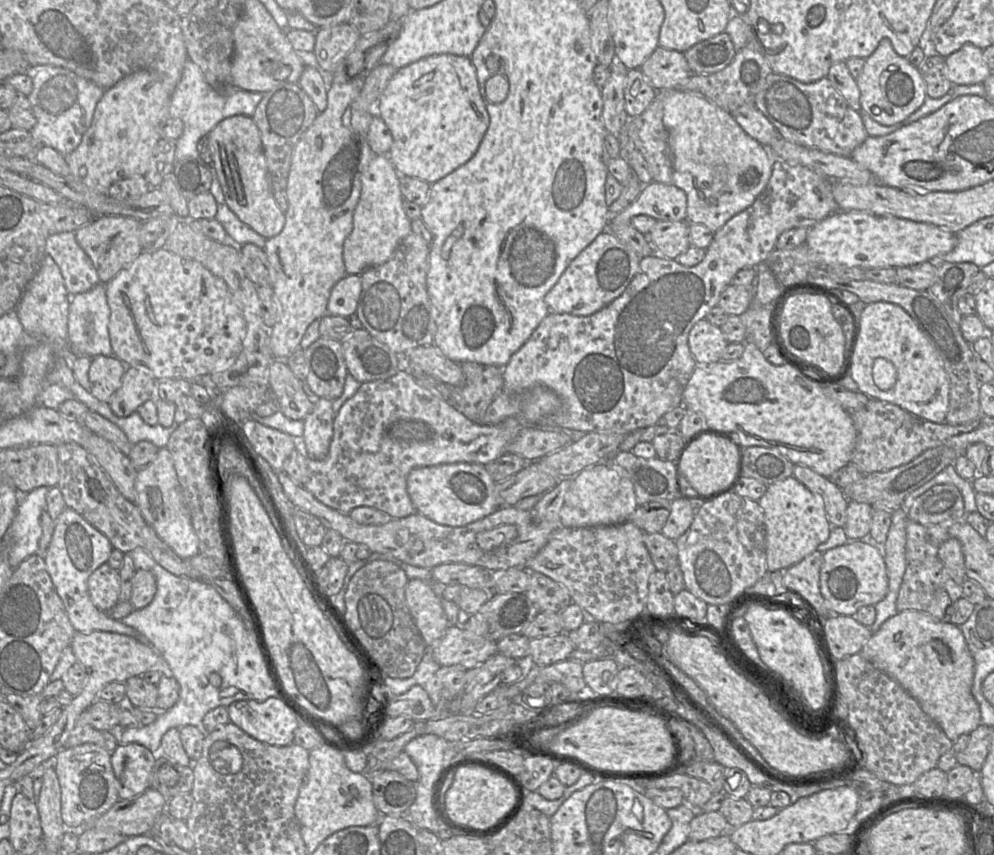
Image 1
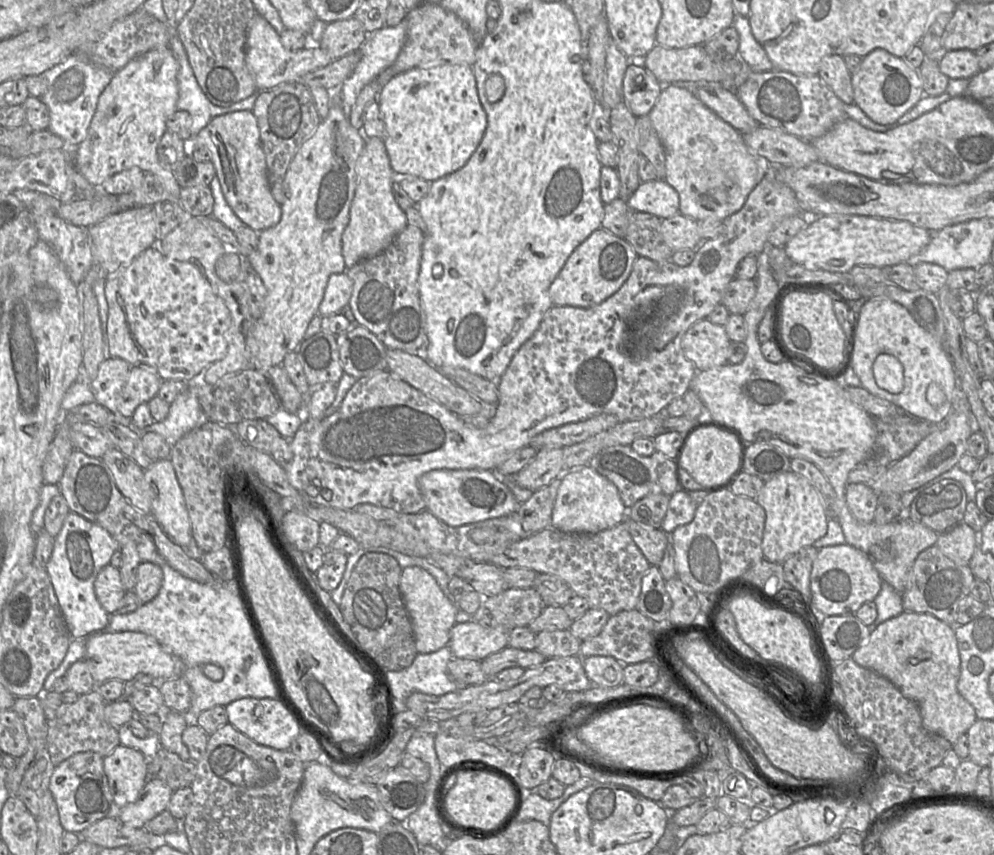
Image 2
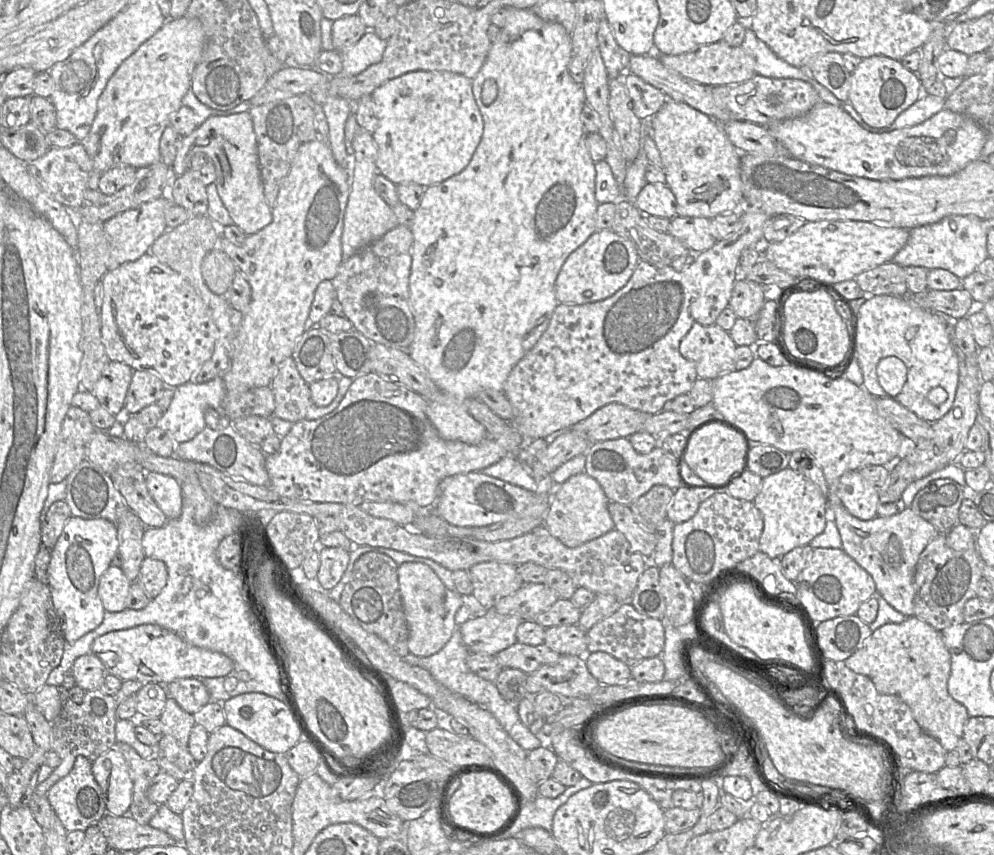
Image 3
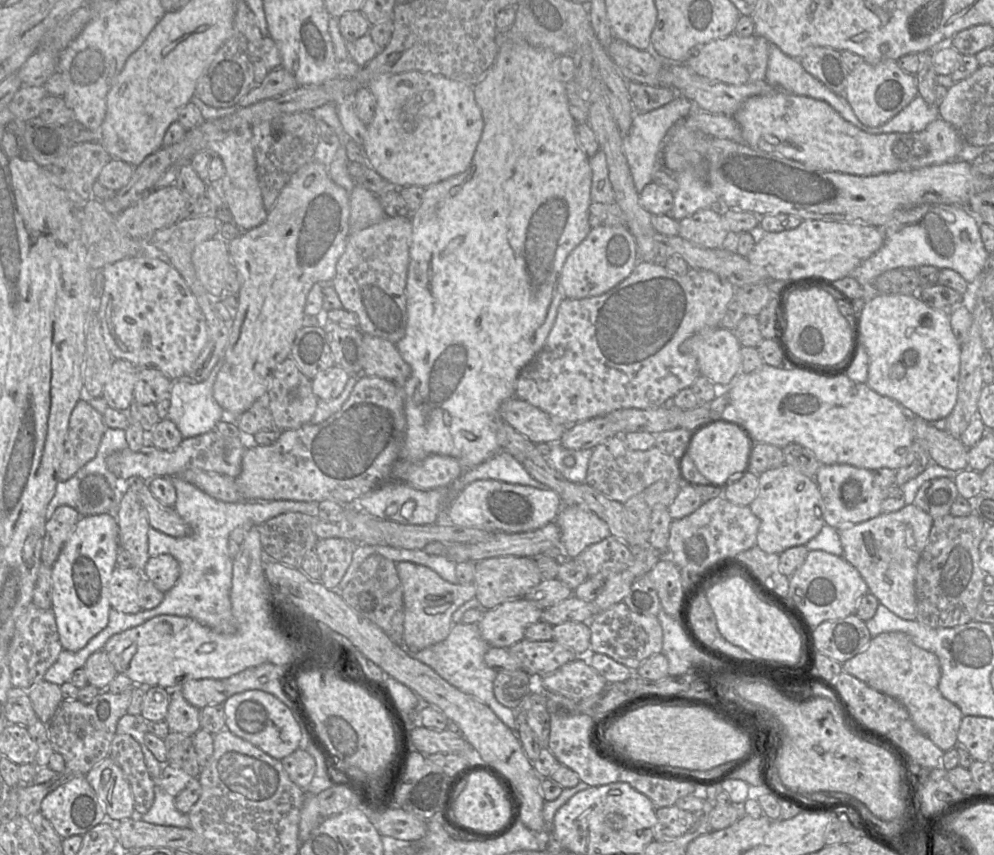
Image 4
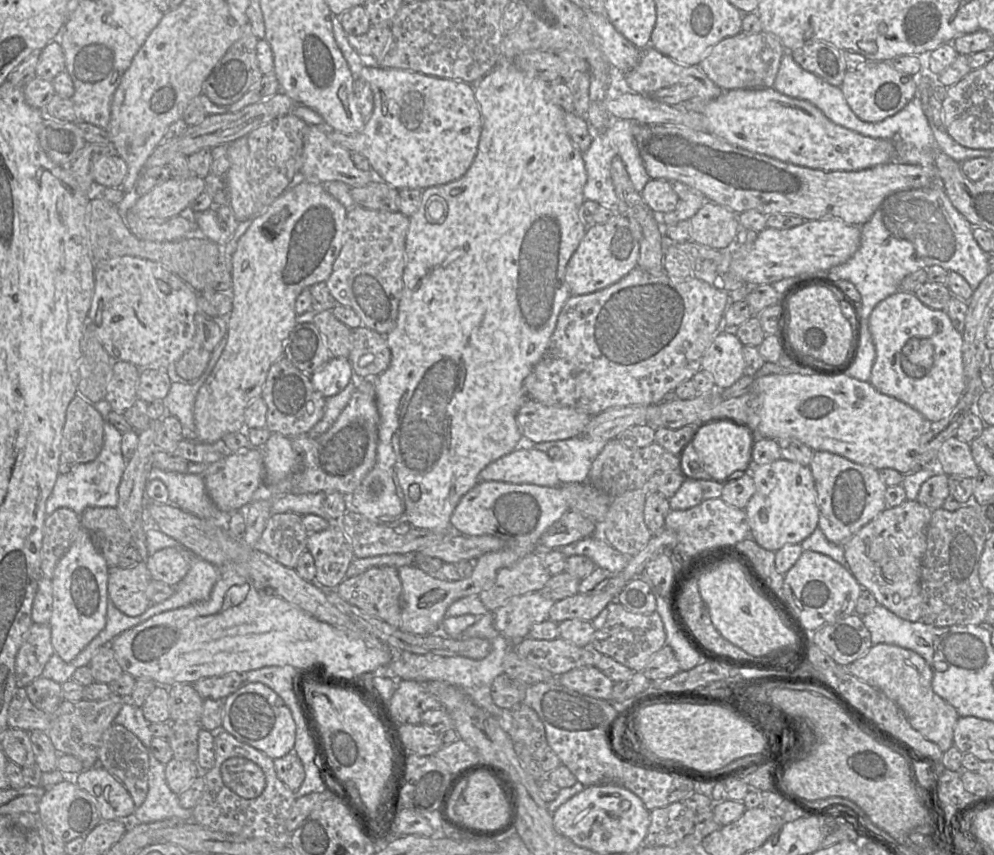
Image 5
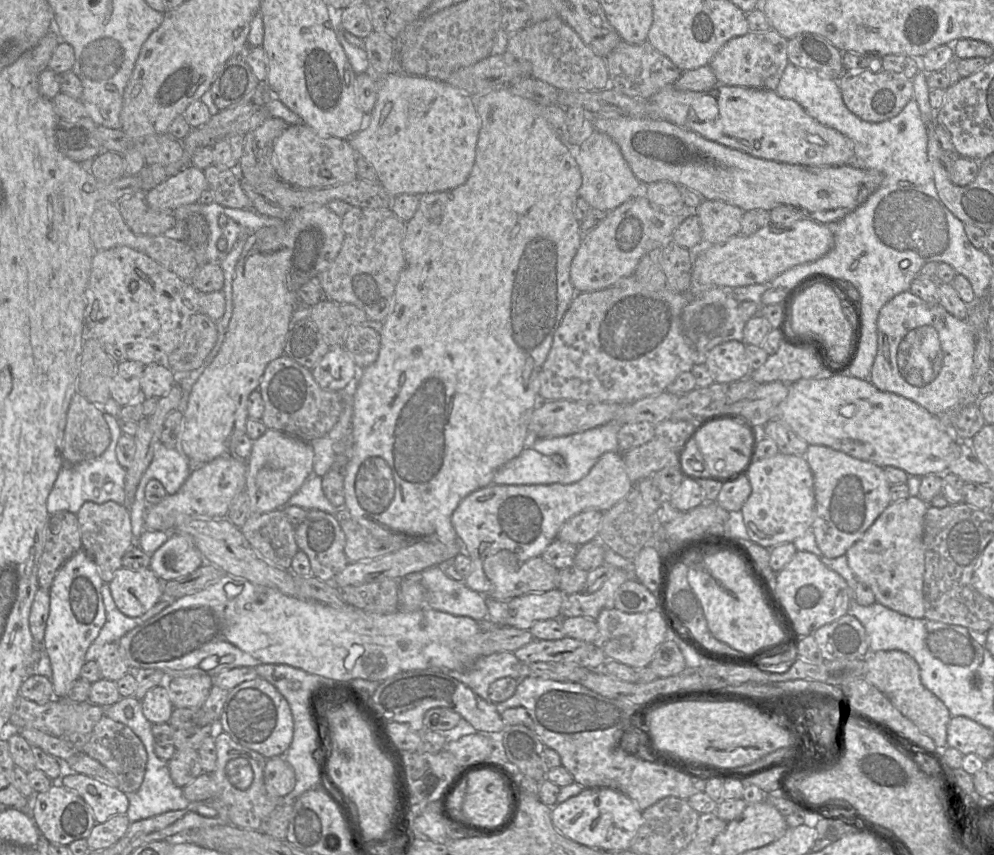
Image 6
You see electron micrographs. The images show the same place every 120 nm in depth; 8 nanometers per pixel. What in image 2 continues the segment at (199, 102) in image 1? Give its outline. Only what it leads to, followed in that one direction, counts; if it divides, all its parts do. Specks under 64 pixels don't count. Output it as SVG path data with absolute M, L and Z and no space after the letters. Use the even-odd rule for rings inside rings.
M173 33L168 46L178 63L177 110L187 111L192 118L191 133L196 136L215 117L237 111L251 111L258 97L258 92L229 107L220 107L212 104L201 90L186 50L176 33Z

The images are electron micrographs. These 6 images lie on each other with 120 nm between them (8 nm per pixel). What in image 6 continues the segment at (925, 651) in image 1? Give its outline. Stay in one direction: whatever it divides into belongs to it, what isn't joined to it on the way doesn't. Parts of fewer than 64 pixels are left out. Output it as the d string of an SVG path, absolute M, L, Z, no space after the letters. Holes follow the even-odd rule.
M898 650L870 652L865 659L867 672L864 679L883 693L922 733L929 736L937 751L947 747L947 727L951 714L944 703L923 686L917 662L907 653Z

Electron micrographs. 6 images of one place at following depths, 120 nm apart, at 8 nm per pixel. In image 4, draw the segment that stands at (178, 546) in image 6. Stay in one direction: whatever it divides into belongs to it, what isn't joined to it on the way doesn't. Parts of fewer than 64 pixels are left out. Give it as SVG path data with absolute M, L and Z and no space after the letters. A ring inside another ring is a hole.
M170 554L150 557L142 571L142 575L161 592L166 593L176 584L179 578L179 563Z

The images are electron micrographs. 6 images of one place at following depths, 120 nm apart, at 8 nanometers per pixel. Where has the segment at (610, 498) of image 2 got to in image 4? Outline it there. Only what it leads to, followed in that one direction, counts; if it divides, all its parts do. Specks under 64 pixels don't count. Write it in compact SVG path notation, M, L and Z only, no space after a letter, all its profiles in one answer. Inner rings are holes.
M563 506L554 522L560 529L560 545L568 558L575 558L588 546L610 536L603 520L578 506Z

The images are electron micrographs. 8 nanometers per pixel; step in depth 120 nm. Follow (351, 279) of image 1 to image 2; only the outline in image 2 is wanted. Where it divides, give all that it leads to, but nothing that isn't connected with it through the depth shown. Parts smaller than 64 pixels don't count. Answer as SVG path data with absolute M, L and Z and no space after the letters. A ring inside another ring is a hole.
M346 273L330 275L323 299L319 305L318 314L320 316L339 314L337 312L348 306L352 289L352 280Z

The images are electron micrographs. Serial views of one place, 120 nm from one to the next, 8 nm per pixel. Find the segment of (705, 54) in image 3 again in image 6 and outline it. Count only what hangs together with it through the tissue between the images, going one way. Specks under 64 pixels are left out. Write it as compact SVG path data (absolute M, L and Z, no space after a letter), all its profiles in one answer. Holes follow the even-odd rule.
M770 29L765 32L748 32L730 39L713 57L709 66L719 84L775 91L788 64L788 39Z

